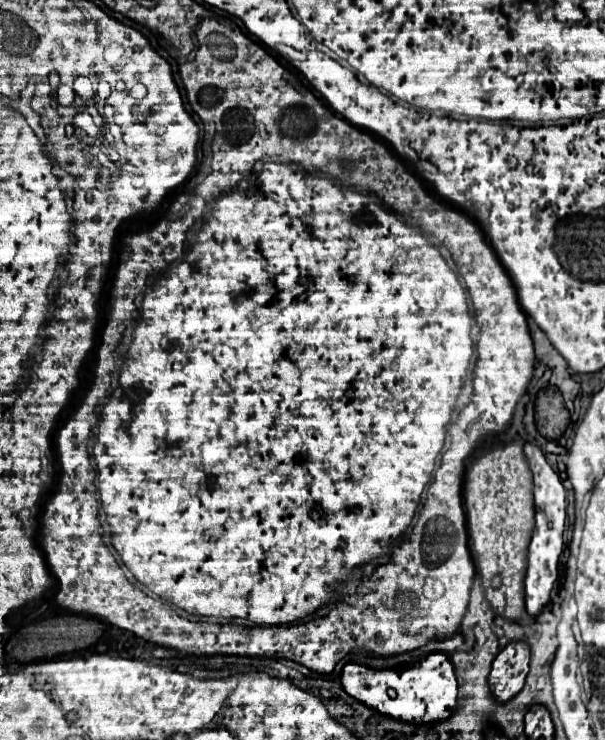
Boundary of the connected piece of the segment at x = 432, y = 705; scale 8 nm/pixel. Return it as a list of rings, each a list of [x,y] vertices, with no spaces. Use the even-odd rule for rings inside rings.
[[[445,651],[429,653],[403,671],[371,669],[363,663],[349,661],[341,673],[341,685],[351,697],[367,703],[379,713],[395,719],[411,719],[411,723],[433,723],[435,719],[447,719],[447,715],[451,715],[451,707],[455,707],[457,695],[455,667]]]

